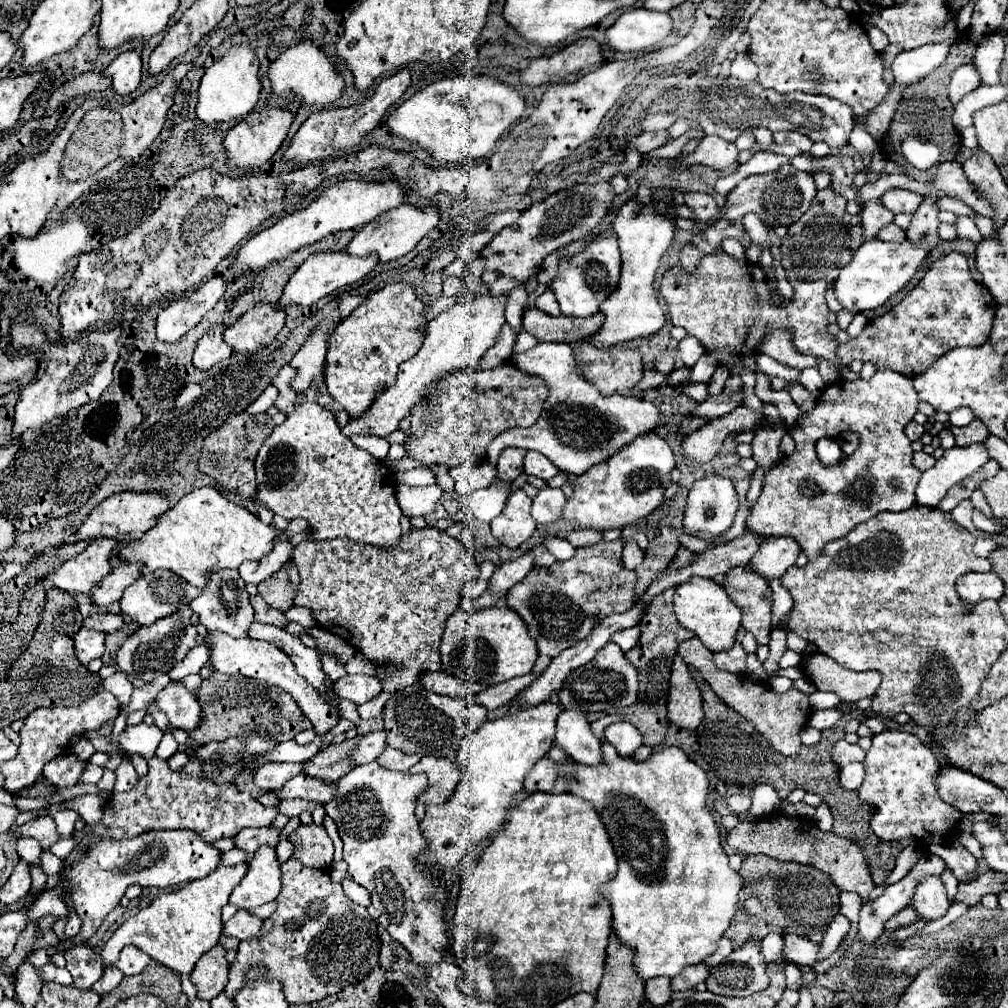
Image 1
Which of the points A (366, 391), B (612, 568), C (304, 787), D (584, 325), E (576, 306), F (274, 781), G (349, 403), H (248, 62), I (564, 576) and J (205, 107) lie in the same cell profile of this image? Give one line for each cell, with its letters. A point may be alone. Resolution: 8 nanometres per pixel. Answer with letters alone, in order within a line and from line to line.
A G
B I
C
D
E
F
H J

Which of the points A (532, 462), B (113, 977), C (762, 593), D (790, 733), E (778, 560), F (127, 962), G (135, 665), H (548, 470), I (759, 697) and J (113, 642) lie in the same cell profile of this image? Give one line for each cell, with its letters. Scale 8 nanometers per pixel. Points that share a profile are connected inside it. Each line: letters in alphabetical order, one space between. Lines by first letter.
A H
B
C
D I
E
F
G
J

